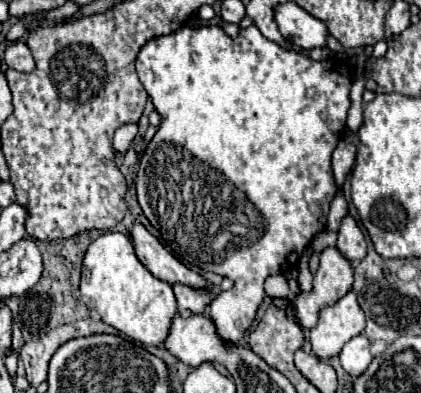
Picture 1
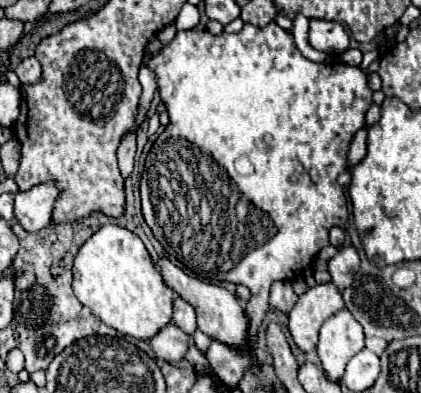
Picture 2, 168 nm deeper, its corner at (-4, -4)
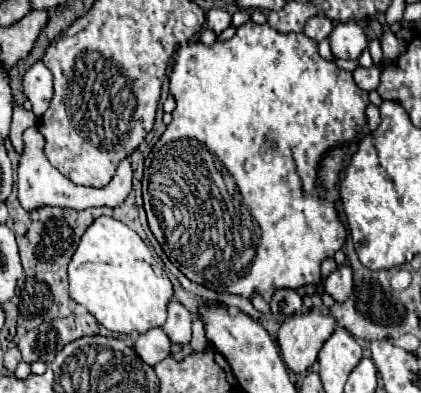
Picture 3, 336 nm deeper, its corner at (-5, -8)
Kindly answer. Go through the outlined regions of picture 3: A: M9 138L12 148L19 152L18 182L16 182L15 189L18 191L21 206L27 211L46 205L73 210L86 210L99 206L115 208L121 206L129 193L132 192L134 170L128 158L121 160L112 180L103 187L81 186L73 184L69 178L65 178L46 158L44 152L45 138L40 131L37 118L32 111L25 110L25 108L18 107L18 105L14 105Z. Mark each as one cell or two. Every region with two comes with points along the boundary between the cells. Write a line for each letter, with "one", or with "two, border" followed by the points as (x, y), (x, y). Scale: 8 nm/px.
A: two, border (37, 123), (31, 124), (21, 134), (21, 149), (18, 151)

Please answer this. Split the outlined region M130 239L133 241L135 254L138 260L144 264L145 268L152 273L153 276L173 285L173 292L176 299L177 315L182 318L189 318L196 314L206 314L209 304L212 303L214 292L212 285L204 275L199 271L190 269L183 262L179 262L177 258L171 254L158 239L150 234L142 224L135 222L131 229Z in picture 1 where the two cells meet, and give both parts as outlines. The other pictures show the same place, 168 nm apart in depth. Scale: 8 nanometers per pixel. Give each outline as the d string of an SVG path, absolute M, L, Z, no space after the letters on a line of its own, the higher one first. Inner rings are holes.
M137 222L133 224L130 239L133 241L138 260L162 282L191 286L197 290L212 290L211 283L201 272L179 262L142 224Z
M174 284L173 292L176 299L177 315L182 318L206 314L214 297L212 290L197 290L197 288L182 284Z

